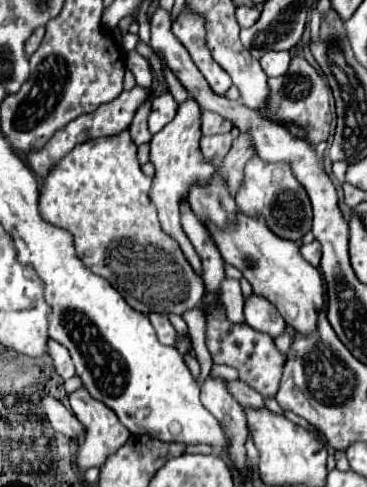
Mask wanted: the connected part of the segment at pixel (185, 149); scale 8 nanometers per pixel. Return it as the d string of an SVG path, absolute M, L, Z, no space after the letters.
M189 97L185 103L179 105L177 115L171 123L167 123L159 133L153 135L151 139L151 163L155 165L155 177L153 177L153 189L151 189L151 199L159 211L159 221L161 227L167 235L171 235L185 259L191 263L195 273L201 277L201 257L197 255L195 247L191 245L189 237L185 235L181 227L181 201L189 197L189 191L193 185L209 185L211 177L215 175L215 167L205 161L201 149L199 149L199 139L201 139L201 109L193 97Z

